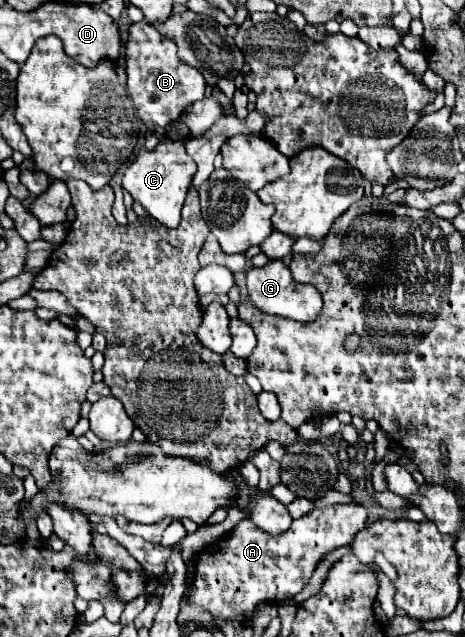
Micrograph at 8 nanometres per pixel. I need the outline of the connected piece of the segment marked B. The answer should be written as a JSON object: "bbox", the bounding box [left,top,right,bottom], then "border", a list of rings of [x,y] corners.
{"bbox":[125,20,205,132],"border":[[[145,20],[129,26],[129,36],[125,42],[125,74],[127,90],[135,104],[137,116],[151,132],[179,120],[183,110],[189,108],[193,102],[201,100],[205,94],[203,74],[199,74],[197,68],[179,60],[175,42],[161,36]]]}

